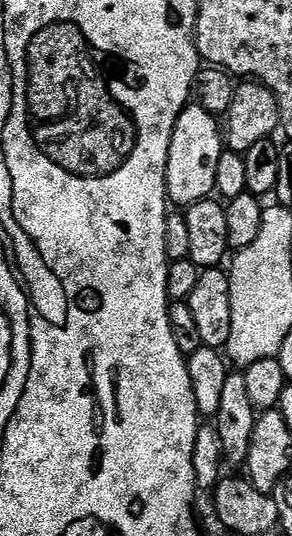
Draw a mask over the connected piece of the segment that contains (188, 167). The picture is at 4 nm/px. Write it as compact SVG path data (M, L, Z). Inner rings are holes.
M188 104L179 115L171 135L171 147L167 155L165 192L174 206L188 207L200 201L210 200L217 193L215 175L219 172L219 155L226 152L223 129L218 118L212 117L203 107Z

